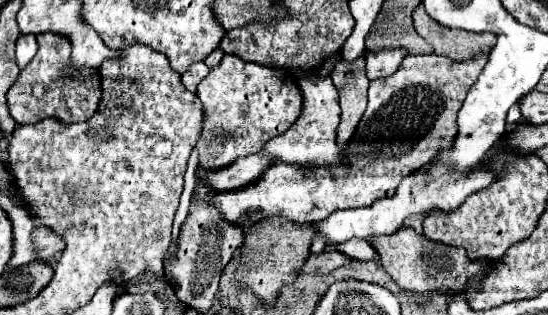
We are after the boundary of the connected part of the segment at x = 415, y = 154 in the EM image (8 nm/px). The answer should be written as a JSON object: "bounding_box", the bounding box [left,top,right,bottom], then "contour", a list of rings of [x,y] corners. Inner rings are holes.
{"bounding_box":[208,50,490,228],"contour":[[[490,50],[478,52],[474,58],[468,60],[452,60],[440,54],[428,56],[410,54],[396,74],[370,82],[368,108],[346,148],[346,154],[340,156],[336,164],[330,164],[328,168],[306,164],[304,168],[300,168],[300,164],[278,162],[270,170],[266,170],[264,176],[256,180],[256,184],[250,184],[248,188],[236,192],[220,192],[208,204],[216,208],[226,220],[240,224],[244,228],[252,226],[254,222],[266,216],[286,216],[298,224],[304,222],[316,224],[318,220],[326,220],[332,212],[370,206],[374,200],[384,198],[390,188],[396,188],[404,176],[430,162],[432,156],[436,156],[436,152],[444,148],[444,144],[452,144],[452,136],[456,136],[456,114],[462,108],[462,102],[470,86],[478,80],[482,68],[486,66],[488,56]]]}

